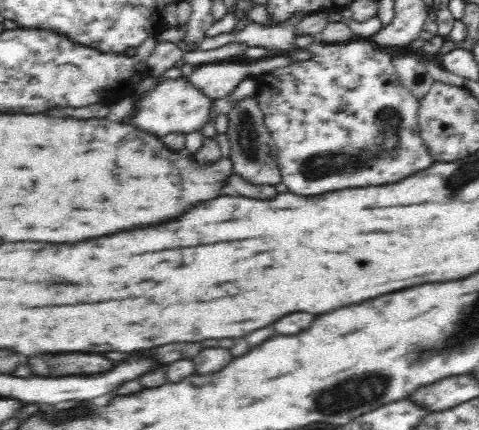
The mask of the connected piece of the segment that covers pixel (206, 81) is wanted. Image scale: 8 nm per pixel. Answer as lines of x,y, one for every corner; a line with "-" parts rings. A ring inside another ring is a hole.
278,54
243,63
224,62
196,66
187,78
200,92
209,97
230,96
247,78
260,77
297,61
286,54

